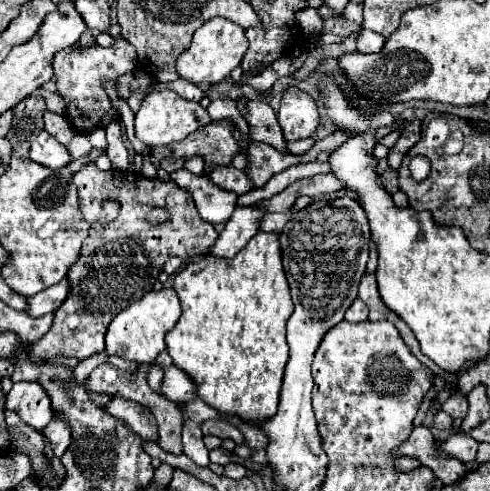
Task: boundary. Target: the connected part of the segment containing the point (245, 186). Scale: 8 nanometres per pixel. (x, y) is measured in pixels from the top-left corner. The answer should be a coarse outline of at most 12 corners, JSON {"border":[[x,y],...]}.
{"border":[[234,166],[214,168],[210,178],[224,190],[238,196],[250,192],[254,184]]}

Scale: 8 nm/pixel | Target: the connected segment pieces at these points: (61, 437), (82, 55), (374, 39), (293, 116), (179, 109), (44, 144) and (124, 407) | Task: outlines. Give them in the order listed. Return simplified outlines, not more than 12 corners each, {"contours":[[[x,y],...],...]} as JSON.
{"contours":[[[52,422],[42,430],[58,458],[72,440],[68,424]],[[124,38],[52,58],[58,92],[78,132],[112,108],[104,80],[136,68]],[[362,28],[356,50],[362,54],[380,52],[384,38]],[[288,88],[278,122],[288,142],[314,136],[316,100]],[[174,90],[144,96],[136,138],[146,146],[180,142],[210,114]],[[46,130],[32,142],[30,160],[56,170],[70,154]],[[114,396],[106,408],[148,442],[158,442],[146,406]]]}

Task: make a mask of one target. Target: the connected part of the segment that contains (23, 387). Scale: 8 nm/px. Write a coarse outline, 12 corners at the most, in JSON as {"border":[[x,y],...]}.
{"border":[[16,382],[6,408],[36,430],[54,416],[36,382]]}

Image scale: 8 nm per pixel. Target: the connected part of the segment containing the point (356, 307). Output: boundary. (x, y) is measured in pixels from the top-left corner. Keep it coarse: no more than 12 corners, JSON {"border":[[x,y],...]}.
{"border":[[354,300],[348,308],[348,322],[368,320],[368,310],[362,300]]}

